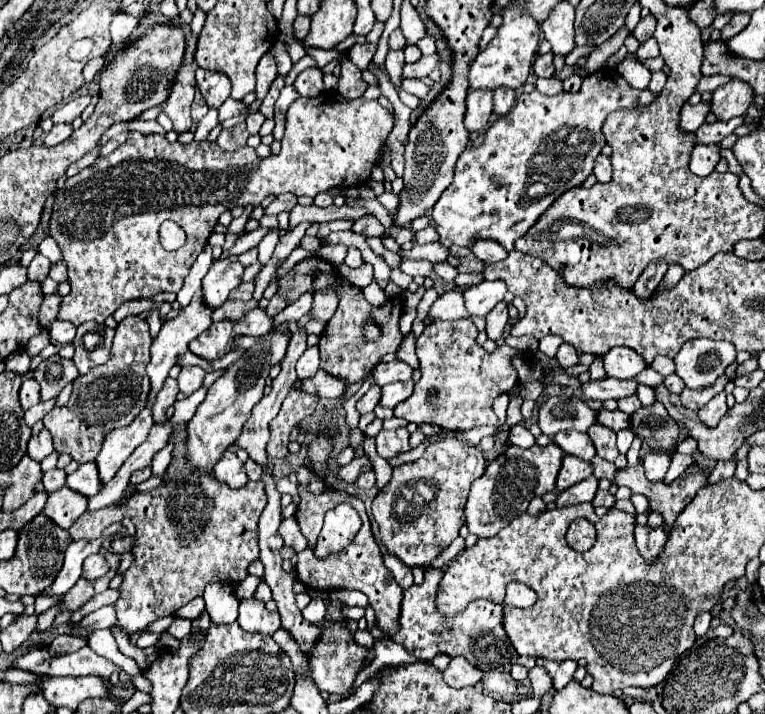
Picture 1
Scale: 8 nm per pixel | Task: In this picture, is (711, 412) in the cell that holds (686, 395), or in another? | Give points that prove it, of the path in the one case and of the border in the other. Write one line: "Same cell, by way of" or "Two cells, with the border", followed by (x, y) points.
Two cells, with the border (698, 411), (709, 400), (724, 392)

